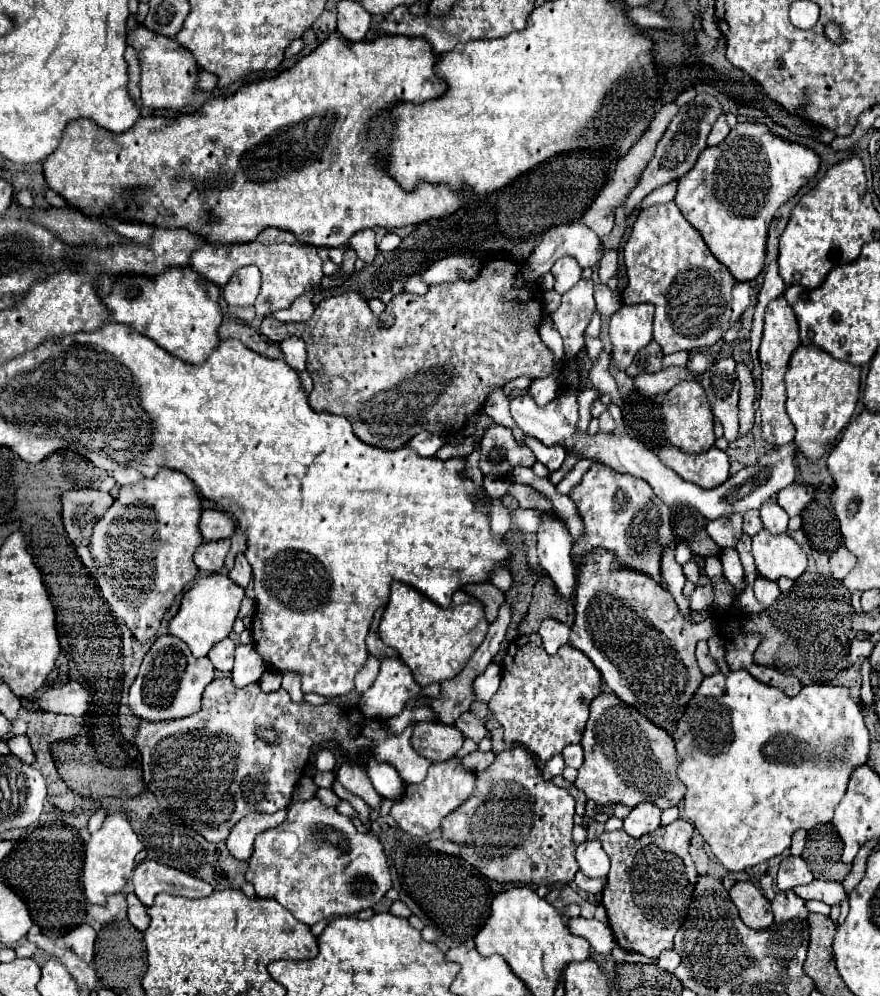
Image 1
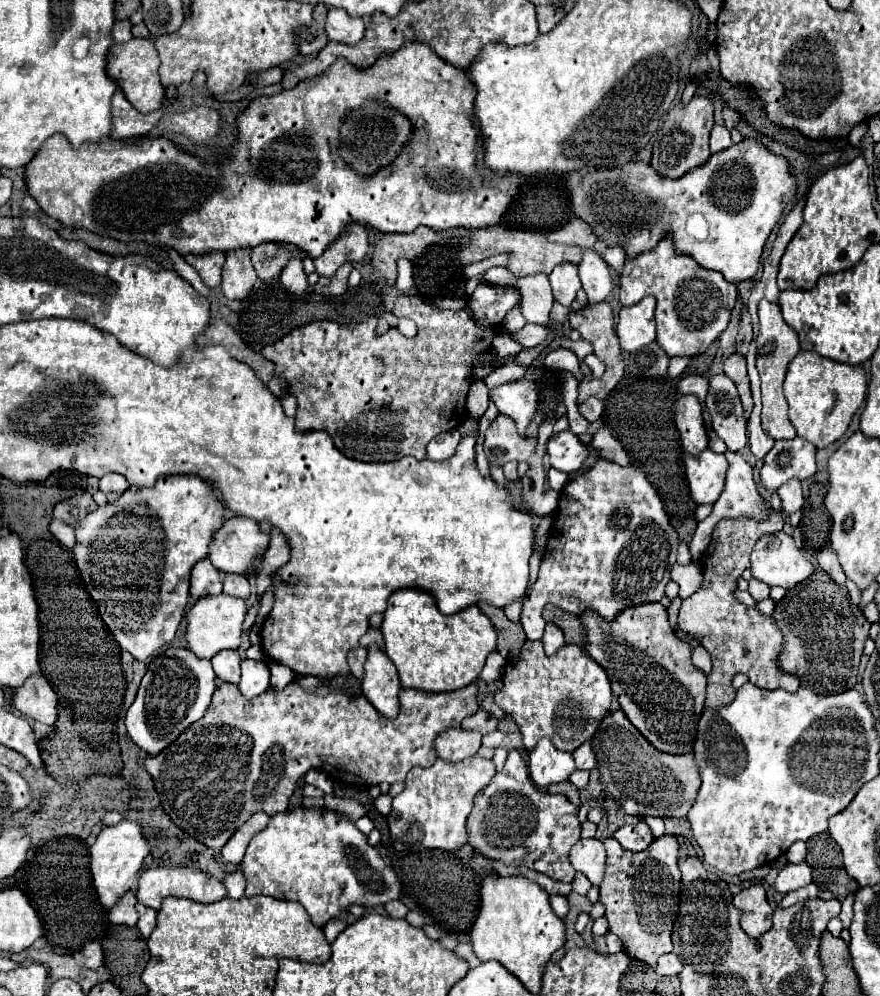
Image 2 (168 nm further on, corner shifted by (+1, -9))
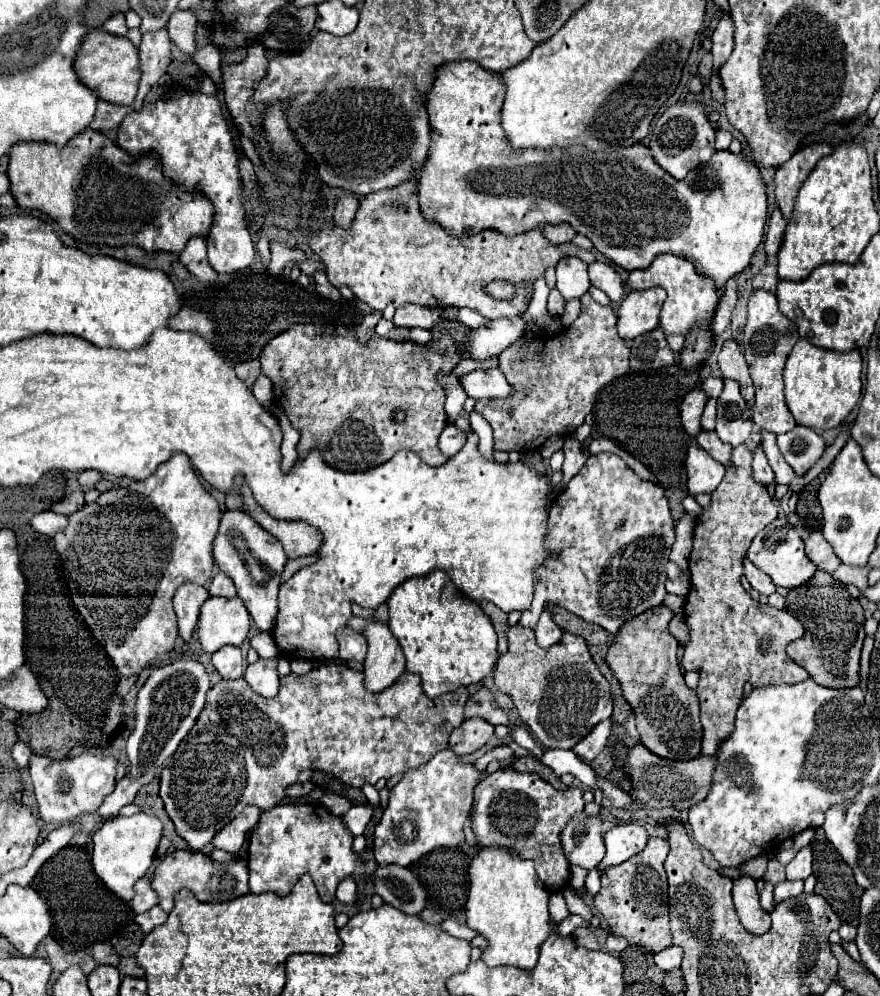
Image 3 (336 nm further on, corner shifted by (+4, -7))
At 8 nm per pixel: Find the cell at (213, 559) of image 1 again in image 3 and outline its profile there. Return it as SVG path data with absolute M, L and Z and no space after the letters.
M182 584L174 594L174 612L178 620L178 636L188 644L198 624L198 614L208 598L208 590L198 584Z

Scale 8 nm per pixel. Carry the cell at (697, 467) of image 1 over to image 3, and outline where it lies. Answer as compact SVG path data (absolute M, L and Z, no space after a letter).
M692 442L686 456L686 476L686 486L692 496L712 494L724 478L724 466Z

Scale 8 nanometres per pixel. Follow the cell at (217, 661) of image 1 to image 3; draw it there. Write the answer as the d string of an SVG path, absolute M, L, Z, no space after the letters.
M224 646L212 654L212 664L226 680L236 680L244 672L244 660L238 646Z

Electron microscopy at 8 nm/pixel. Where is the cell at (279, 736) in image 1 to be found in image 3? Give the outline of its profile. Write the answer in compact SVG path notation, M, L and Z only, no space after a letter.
M338 662L320 664L304 676L284 676L280 692L272 700L252 692L244 678L220 680L210 688L206 706L190 730L190 736L182 740L182 748L178 748L162 768L160 798L178 836L182 836L192 850L200 850L208 846L216 832L236 818L244 806L254 804L260 810L274 808L286 796L286 786L296 782L300 770L322 770L340 778L344 784L360 788L362 784L376 784L380 778L390 778L426 764L430 756L448 746L452 730L464 722L466 700L466 688L430 700L422 692L418 676L410 672L402 672L386 692L366 692L362 670Z

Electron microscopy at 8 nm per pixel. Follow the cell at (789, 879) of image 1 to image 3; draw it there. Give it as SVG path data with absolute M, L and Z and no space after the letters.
M804 846L786 866L786 878L790 880L806 880L812 874L812 848Z

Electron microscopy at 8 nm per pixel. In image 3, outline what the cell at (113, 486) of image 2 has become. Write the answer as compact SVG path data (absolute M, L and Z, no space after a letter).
M86 470L86 472L82 472L82 474L78 476L78 484L82 486L82 490L90 490L90 488L94 488L94 486L96 486L96 482L98 482L100 478L102 478L102 476L100 476L100 472Z

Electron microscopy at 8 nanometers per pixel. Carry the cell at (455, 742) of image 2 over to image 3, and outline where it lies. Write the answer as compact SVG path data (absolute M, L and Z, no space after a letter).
M468 718L450 736L450 750L458 756L480 750L494 736L494 724L484 718Z

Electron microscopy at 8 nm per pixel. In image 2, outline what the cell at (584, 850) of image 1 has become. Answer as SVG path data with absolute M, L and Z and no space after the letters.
M579 840L571 850L571 864L585 874L593 886L601 886L605 876L605 846L601 840Z

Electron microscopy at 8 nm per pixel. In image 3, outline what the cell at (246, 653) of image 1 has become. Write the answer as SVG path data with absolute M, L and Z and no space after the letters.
M258 660L246 668L244 680L250 684L250 688L264 696L264 698L274 698L278 694L280 686L280 676L276 670L276 660Z

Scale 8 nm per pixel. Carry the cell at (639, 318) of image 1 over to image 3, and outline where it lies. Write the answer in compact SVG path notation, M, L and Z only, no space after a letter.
M662 288L648 290L632 290L620 310L618 310L618 332L624 340L632 340L640 334L654 330L660 322L660 308L666 300L666 292Z

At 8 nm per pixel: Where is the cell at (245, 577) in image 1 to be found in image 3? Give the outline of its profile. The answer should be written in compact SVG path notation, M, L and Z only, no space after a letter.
M218 572L212 578L212 582L208 586L208 592L210 592L210 596L226 596L226 598L232 598L236 594L236 586L234 586L234 582L224 572Z

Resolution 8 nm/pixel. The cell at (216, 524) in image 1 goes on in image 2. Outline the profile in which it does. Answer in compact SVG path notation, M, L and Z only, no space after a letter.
M231 516L213 534L209 542L209 560L221 572L245 574L249 562L263 554L267 546L269 536L261 534L257 522L243 516Z

